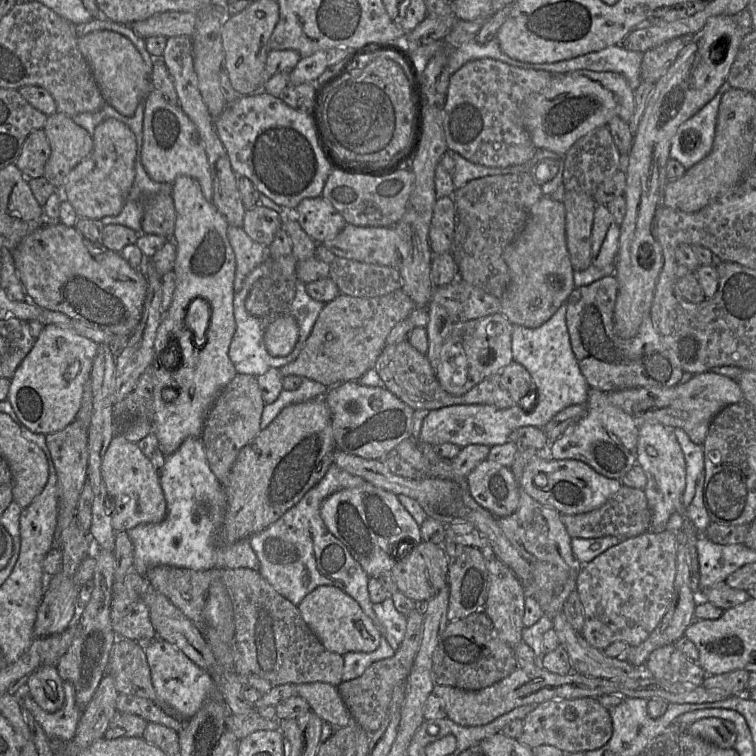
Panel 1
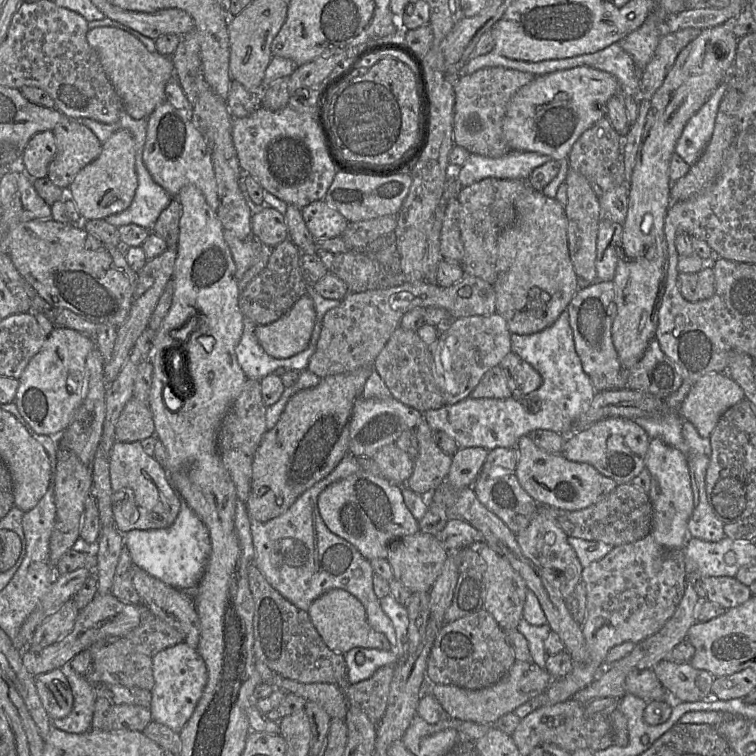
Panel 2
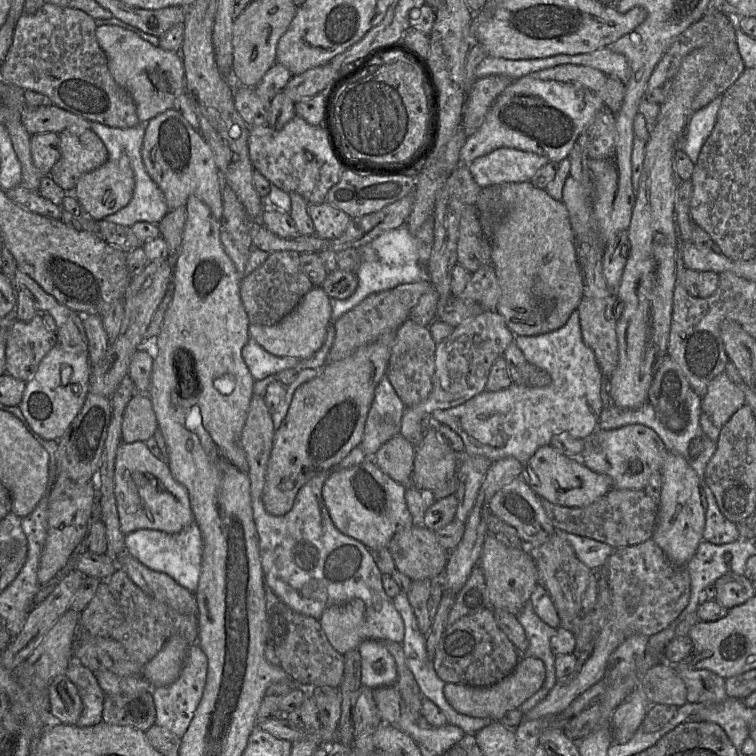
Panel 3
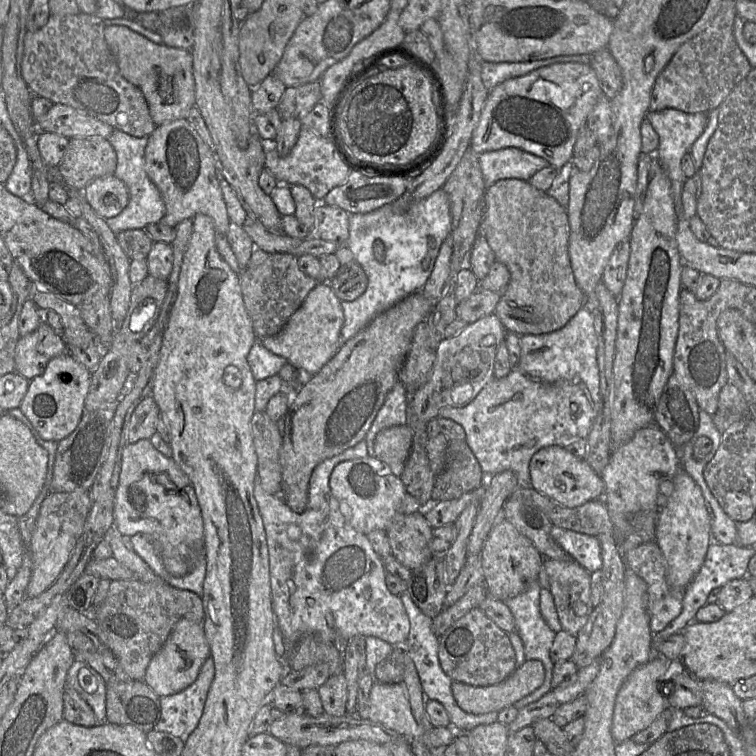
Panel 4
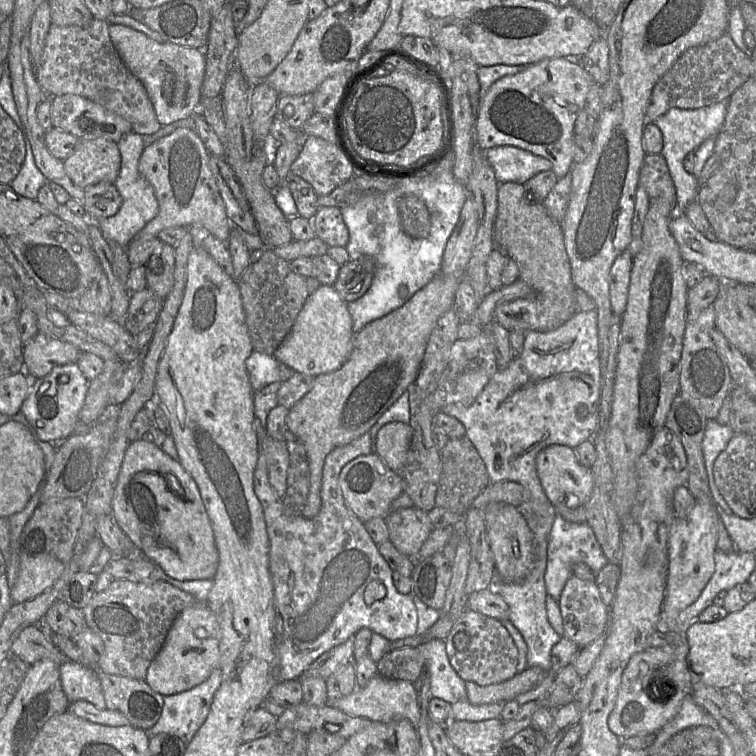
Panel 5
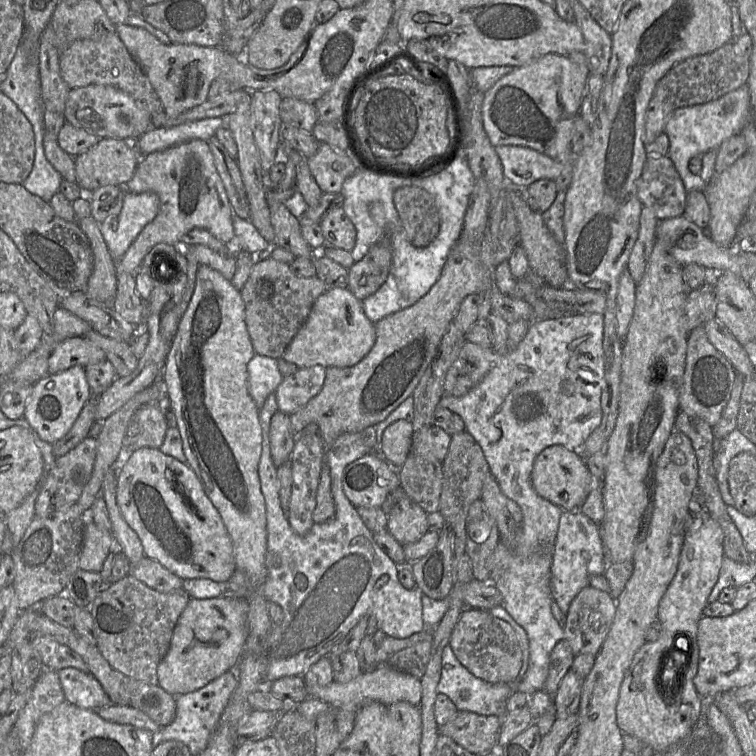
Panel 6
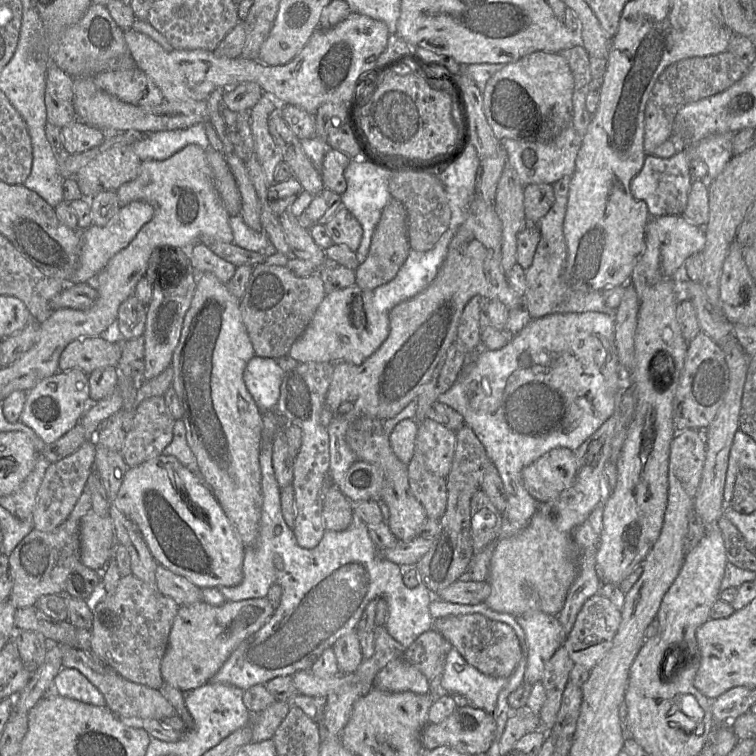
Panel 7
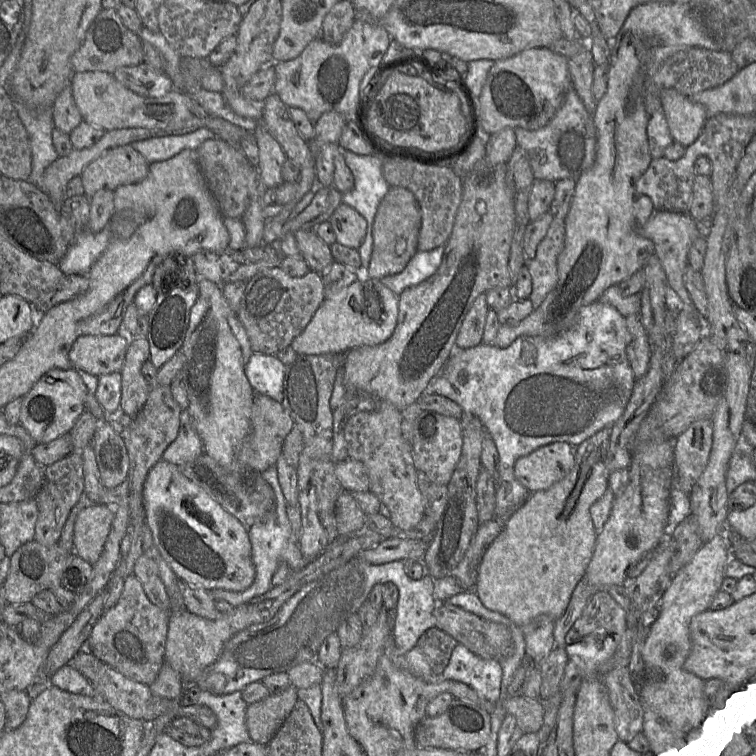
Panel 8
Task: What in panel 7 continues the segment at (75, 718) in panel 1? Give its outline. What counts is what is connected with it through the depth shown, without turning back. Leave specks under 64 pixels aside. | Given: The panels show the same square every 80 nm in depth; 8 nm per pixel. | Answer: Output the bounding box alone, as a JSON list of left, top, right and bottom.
[52,668,106,706]

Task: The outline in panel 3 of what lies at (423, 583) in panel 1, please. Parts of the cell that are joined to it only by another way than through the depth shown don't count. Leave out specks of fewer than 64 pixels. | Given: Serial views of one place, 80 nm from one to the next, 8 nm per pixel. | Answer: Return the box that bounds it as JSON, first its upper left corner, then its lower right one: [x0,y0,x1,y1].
[388,524,447,580]

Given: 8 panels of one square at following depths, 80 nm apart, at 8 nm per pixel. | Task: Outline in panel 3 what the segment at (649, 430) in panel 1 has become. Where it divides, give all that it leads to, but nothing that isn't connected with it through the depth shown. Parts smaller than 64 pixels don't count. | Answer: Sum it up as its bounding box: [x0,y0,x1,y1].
[652,451,706,566]

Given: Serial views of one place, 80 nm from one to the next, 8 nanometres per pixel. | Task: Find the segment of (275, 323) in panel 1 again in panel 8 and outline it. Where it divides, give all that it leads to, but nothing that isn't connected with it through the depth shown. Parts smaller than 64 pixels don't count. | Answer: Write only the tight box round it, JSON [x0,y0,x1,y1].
[291,280,399,354]

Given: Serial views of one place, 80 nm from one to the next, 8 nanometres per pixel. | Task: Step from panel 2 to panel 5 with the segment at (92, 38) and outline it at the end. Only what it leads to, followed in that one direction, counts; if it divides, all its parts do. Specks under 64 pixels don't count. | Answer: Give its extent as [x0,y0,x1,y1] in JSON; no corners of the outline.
[109,24,206,126]

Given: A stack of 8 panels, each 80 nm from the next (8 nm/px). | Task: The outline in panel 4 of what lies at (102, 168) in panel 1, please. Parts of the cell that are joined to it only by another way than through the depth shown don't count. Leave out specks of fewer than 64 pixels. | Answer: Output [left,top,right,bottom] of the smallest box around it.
[82,175,129,219]

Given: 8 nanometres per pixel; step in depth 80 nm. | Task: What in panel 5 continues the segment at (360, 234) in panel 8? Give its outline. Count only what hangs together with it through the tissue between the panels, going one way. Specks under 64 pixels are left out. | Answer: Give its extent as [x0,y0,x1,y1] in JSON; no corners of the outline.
[313,207,349,247]

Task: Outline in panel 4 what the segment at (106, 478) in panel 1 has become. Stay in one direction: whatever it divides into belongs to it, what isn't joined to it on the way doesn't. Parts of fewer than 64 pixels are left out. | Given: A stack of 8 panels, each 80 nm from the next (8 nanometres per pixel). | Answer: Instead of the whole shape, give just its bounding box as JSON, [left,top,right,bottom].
[113,439,205,576]

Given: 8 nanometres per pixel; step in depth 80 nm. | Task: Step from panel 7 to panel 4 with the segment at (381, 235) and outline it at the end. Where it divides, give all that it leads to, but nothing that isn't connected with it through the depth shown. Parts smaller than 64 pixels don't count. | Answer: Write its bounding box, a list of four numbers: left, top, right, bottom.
[328,260,368,301]

